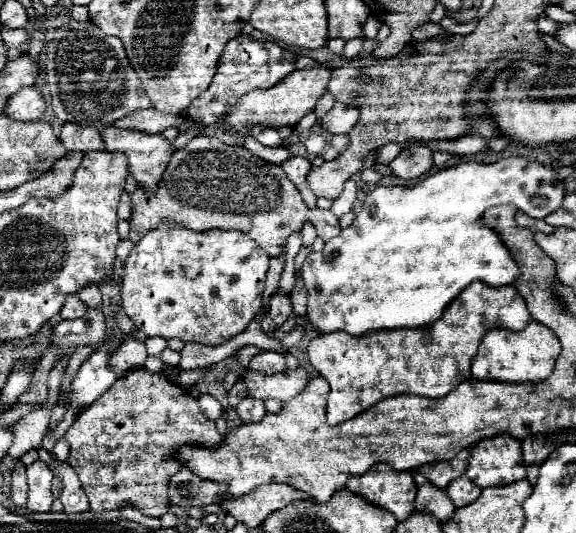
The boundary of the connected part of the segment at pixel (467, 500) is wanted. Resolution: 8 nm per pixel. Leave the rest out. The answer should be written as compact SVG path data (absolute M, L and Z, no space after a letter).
M467 476L455 478L455 482L451 482L451 486L447 486L445 492L447 492L447 496L453 500L453 504L457 508L475 502L479 498L479 494L481 494L479 486L475 486Z

